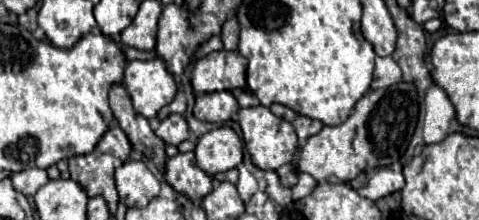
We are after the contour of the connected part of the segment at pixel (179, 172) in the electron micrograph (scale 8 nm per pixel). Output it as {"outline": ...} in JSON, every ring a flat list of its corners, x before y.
{"outline":[[178,153,166,161,166,183,192,201,204,199,212,191,212,177,196,165,194,153]]}

